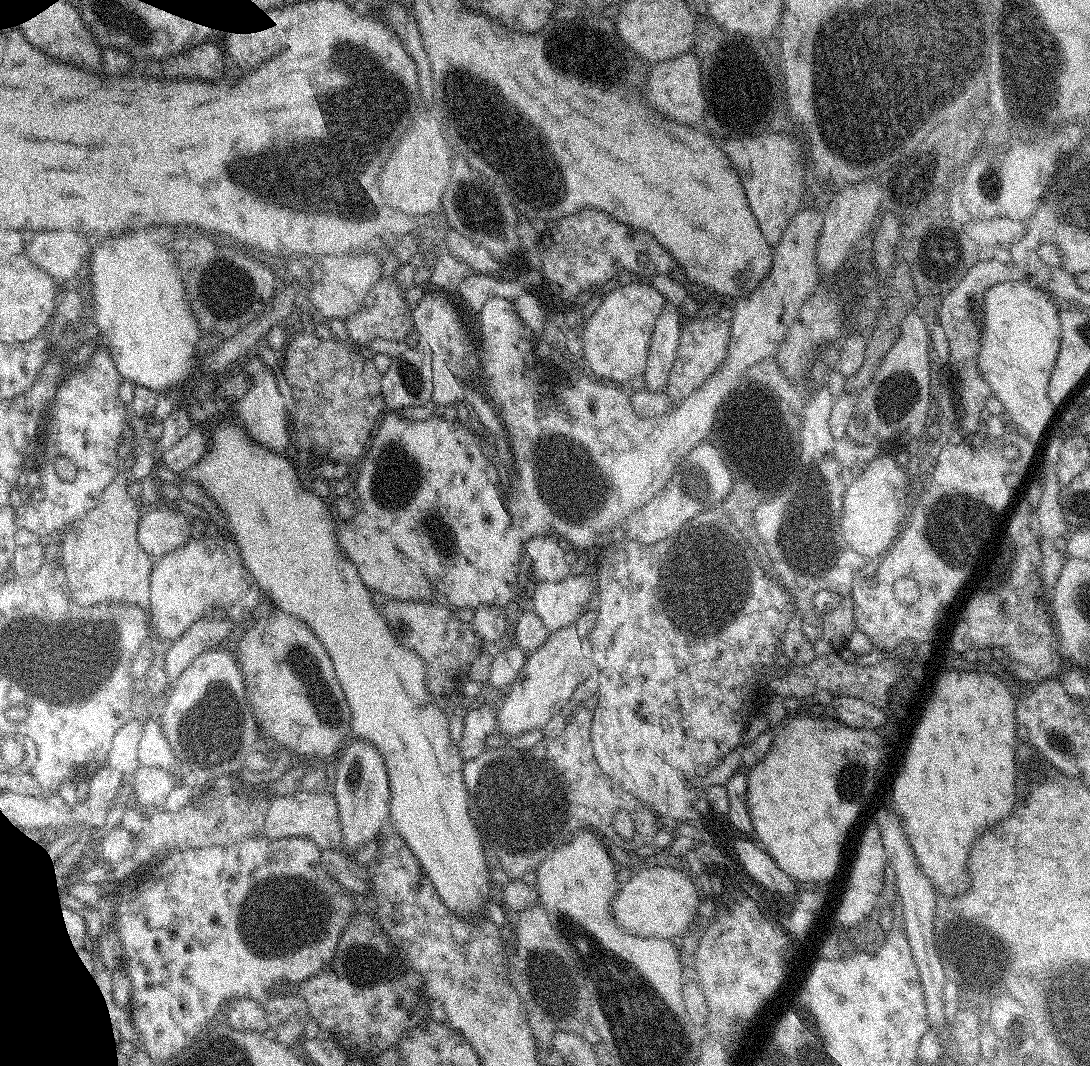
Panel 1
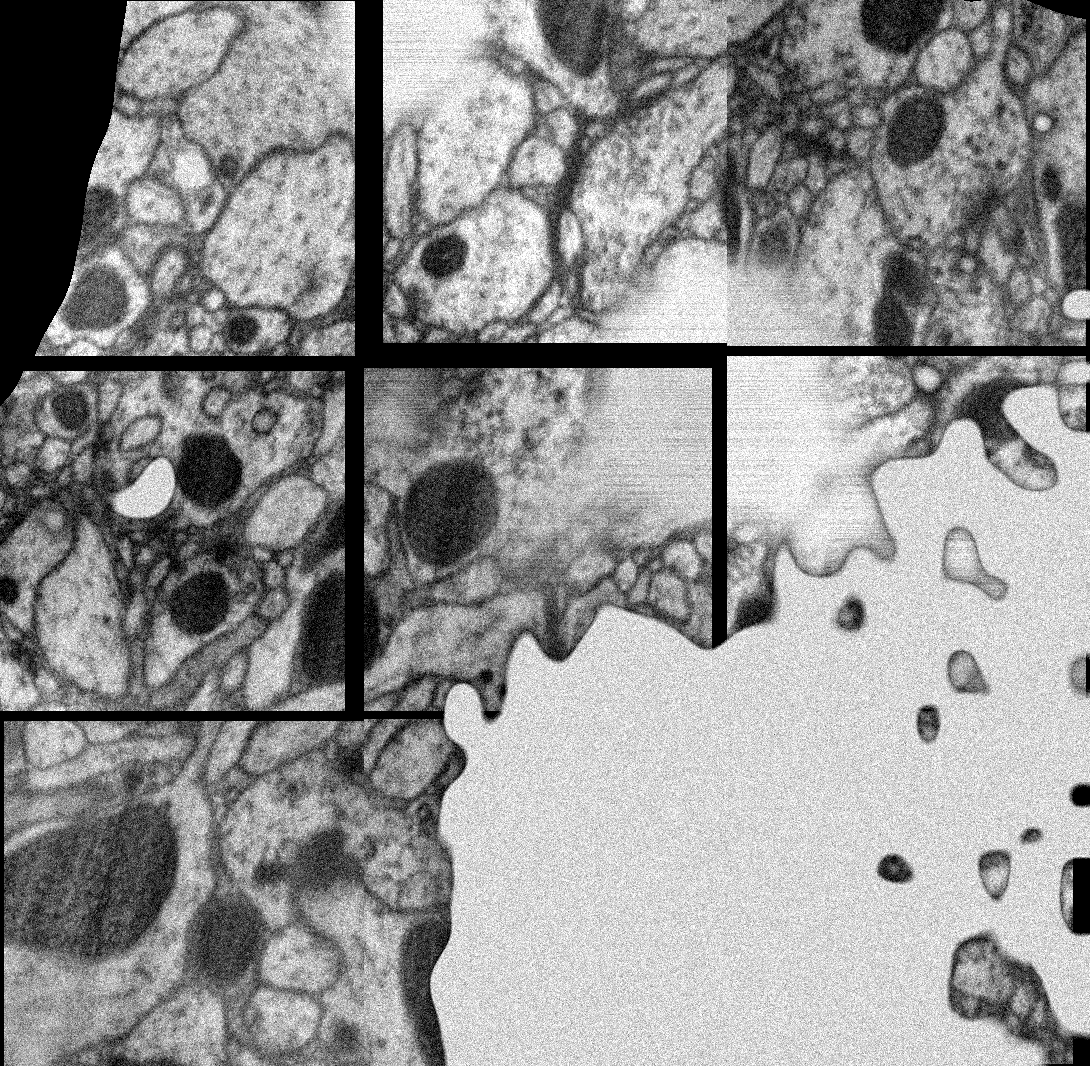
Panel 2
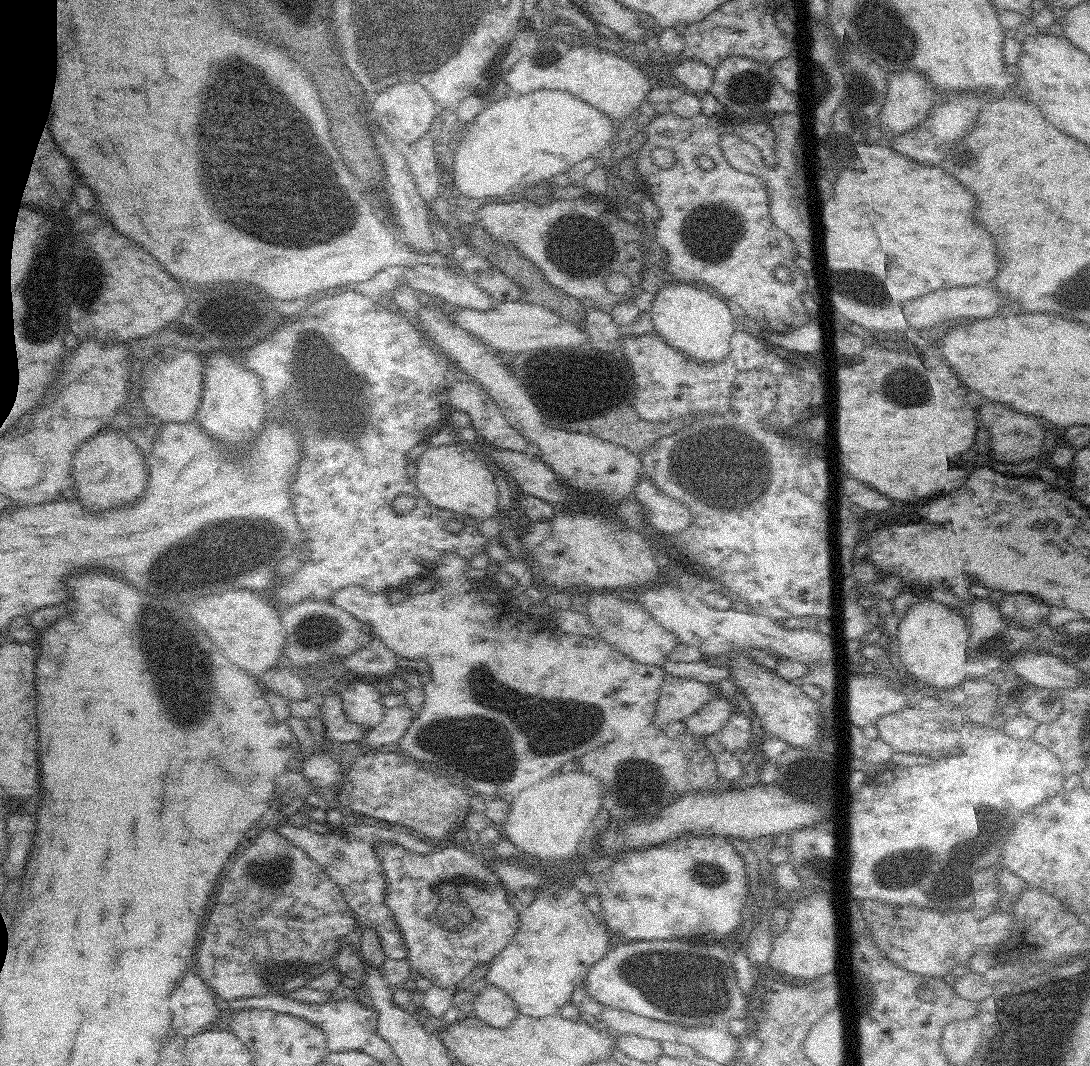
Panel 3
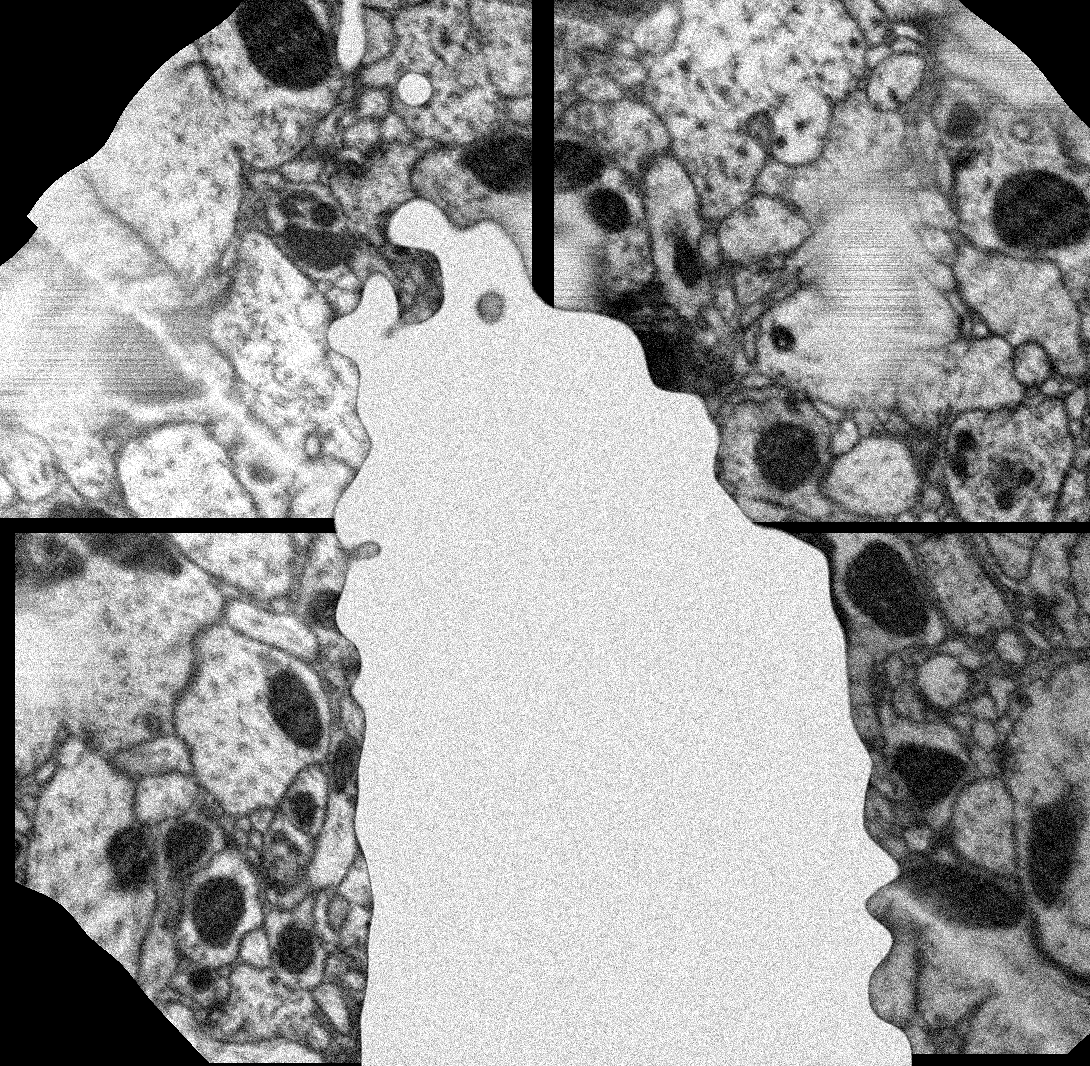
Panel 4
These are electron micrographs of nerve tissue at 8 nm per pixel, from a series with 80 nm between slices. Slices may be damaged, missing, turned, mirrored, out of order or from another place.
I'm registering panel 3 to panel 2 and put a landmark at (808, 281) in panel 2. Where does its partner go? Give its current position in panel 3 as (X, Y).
(949, 774)

